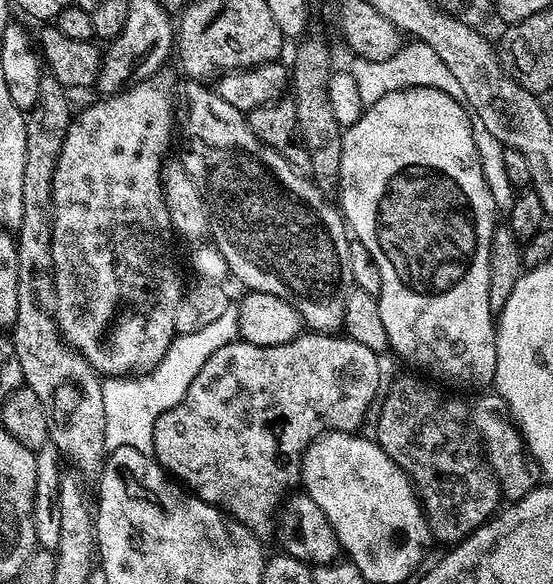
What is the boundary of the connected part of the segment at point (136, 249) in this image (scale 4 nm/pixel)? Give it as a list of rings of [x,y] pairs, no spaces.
[[[161,70],[152,76],[149,80],[144,80],[140,84],[135,84],[133,88],[128,88],[125,92],[119,92],[117,96],[106,96],[97,99],[97,104],[92,104],[89,108],[84,108],[75,113],[72,118],[72,125],[66,134],[66,142],[62,142],[62,154],[58,154],[58,166],[54,170],[54,182],[52,183],[52,292],[56,296],[56,308],[54,304],[54,319],[57,328],[60,330],[61,336],[64,337],[66,343],[71,346],[76,353],[82,358],[86,358],[88,365],[92,367],[101,377],[110,376],[127,376],[129,374],[143,374],[151,372],[156,367],[156,363],[166,354],[166,350],[170,346],[170,342],[177,336],[176,327],[174,326],[174,314],[178,314],[178,306],[180,299],[184,297],[186,284],[180,281],[180,272],[176,269],[176,260],[172,257],[171,240],[174,239],[174,231],[170,218],[170,210],[167,209],[167,202],[164,200],[164,186],[162,183],[162,169],[165,167],[164,155],[168,152],[168,147],[172,144],[172,132],[174,136],[174,125],[178,120],[178,112],[172,109],[172,87],[176,84],[174,77],[168,73],[168,70]]]

